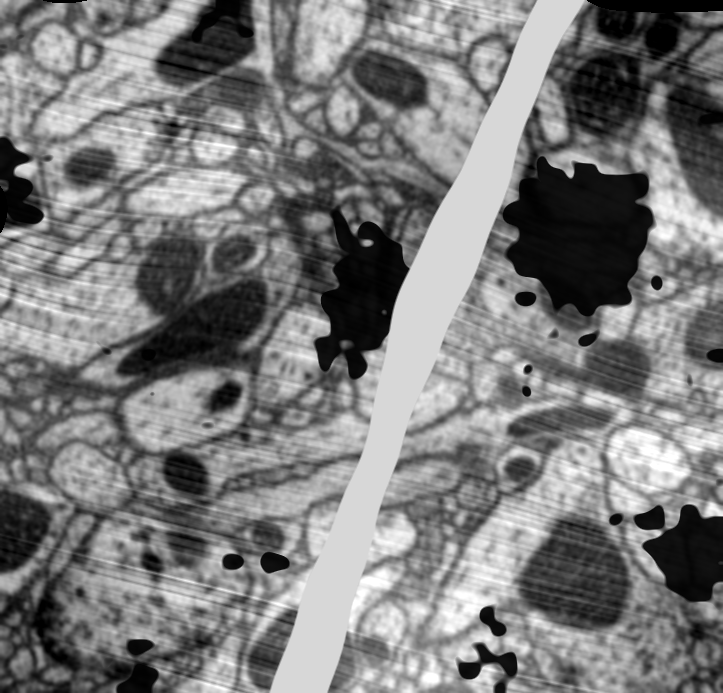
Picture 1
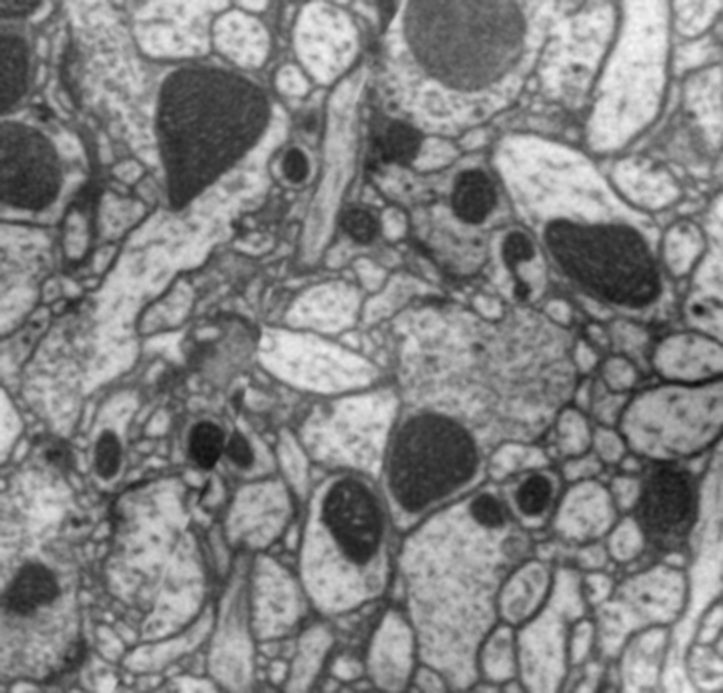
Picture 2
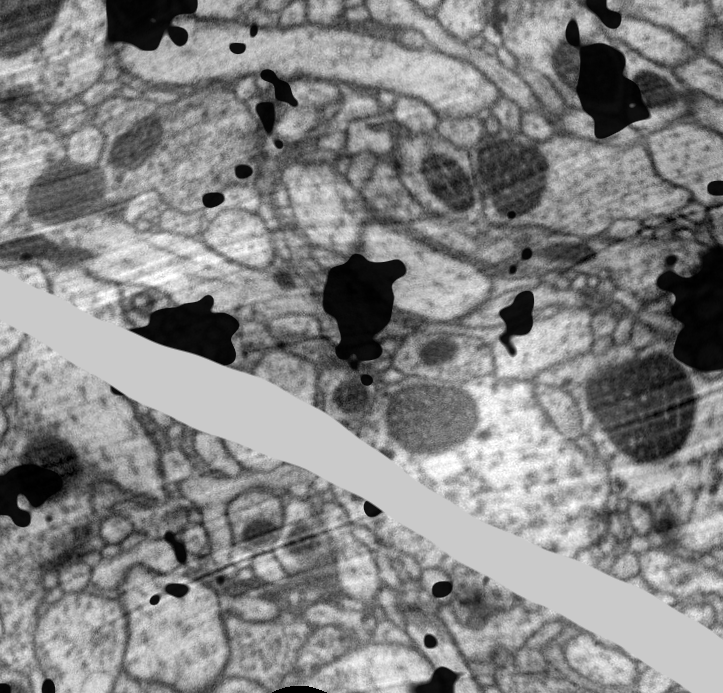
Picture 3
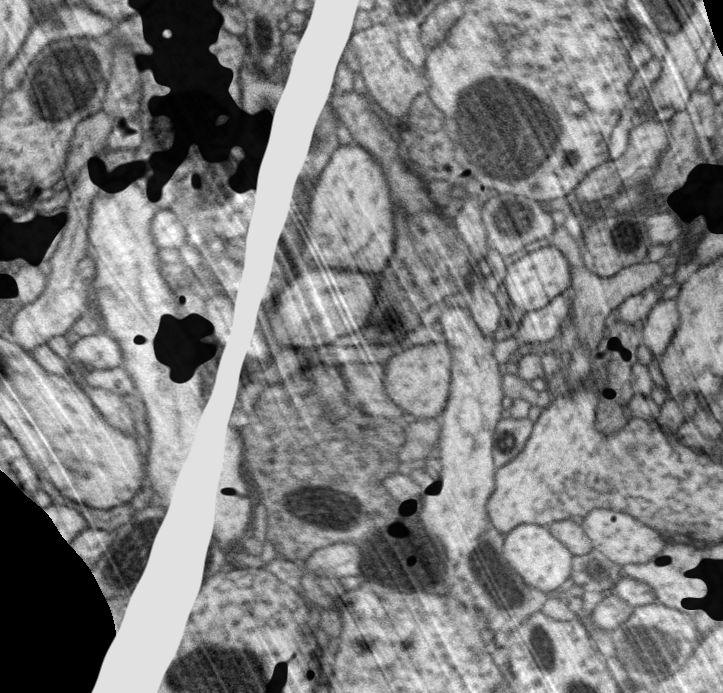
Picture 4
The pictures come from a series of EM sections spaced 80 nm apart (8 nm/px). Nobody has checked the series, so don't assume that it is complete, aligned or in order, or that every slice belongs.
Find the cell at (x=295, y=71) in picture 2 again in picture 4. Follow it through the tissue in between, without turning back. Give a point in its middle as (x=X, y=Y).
(x=575, y=538)

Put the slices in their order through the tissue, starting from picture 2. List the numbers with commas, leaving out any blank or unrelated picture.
2, 1, 3, 4

